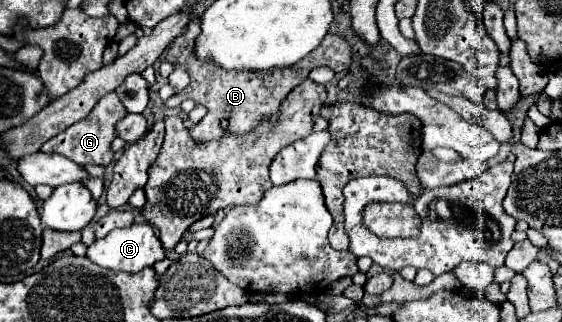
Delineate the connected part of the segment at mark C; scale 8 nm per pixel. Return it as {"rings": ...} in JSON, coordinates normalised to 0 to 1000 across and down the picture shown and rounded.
{"rings":[[[253,689],[253,696],[235,696],[235,702],[228,702],[228,708],[199,714],[189,739],[178,739],[178,745],[167,752],[167,758],[157,770],[157,789],[153,789],[153,795],[157,795],[167,820],[174,820],[174,826],[181,826],[181,832],[238,851],[238,845],[249,845],[253,832],[274,826],[281,807],[295,801],[295,783],[292,783],[292,770],[285,764],[285,745],[281,745],[281,733],[274,727],[270,702],[267,702],[263,689]]]}

